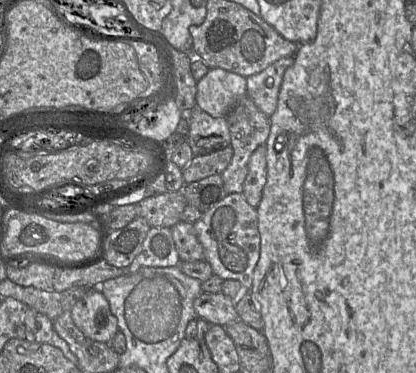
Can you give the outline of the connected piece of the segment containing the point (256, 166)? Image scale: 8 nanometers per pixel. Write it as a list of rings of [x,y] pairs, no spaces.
[[[260,145],[252,153],[249,164],[248,173],[244,181],[243,195],[254,208],[259,205],[263,188],[267,179],[267,148],[266,145]]]

